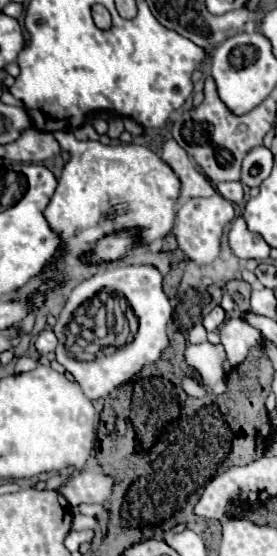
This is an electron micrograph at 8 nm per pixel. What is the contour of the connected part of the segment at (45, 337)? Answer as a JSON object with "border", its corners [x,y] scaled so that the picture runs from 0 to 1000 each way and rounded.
{"border":[[[159,592],[159,595],[130,606],[123,624],[130,624],[130,631],[137,631],[144,638],[173,638],[181,631],[202,628],[202,617],[209,617],[209,610],[202,610],[202,603],[188,599],[188,592]]]}

